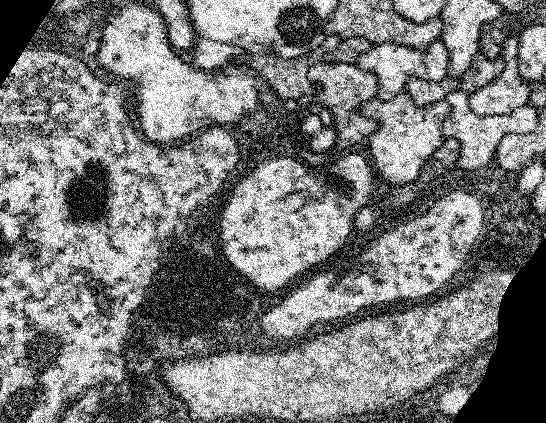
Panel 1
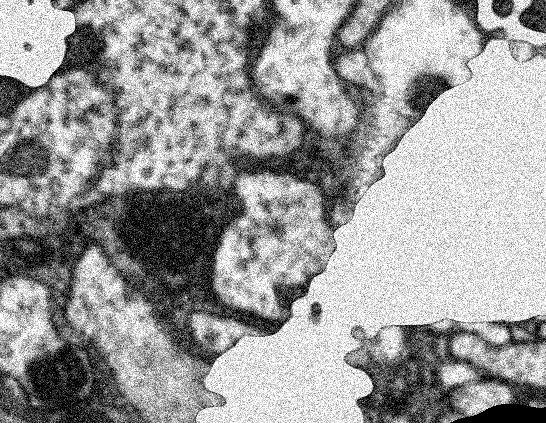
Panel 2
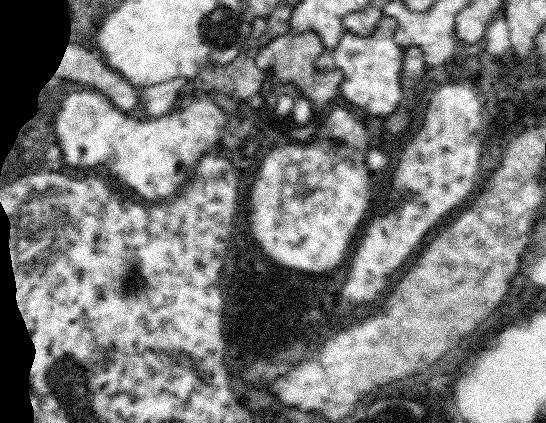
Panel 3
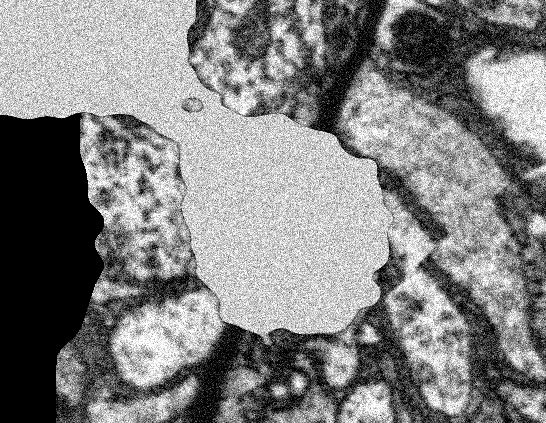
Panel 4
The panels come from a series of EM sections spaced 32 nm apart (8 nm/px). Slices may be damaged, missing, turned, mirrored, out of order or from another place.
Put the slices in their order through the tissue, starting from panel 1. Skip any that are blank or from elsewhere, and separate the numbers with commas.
1, 3, 2, 4

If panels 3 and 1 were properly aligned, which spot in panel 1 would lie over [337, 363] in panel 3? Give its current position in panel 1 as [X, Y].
[223, 373]

